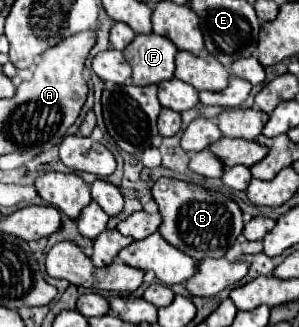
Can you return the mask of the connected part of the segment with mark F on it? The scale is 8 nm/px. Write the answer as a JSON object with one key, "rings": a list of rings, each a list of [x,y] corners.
{"rings":[[[136,34],[124,48],[124,56],[132,66],[132,82],[138,86],[158,84],[174,76],[176,46],[160,34]]]}

